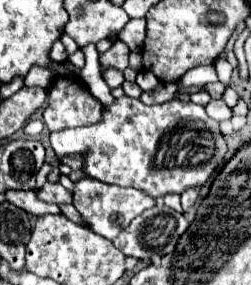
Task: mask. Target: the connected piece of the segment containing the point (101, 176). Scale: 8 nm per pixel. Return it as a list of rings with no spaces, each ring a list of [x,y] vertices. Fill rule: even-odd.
[[[127,95],[115,99],[111,105],[105,105],[103,119],[99,123],[51,133],[51,147],[57,155],[81,155],[81,171],[85,173],[85,177],[109,185],[133,187],[147,193],[153,199],[165,197],[169,193],[181,195],[191,187],[203,187],[213,177],[213,173],[225,165],[227,155],[227,143],[221,135],[219,123],[205,113],[205,107],[183,99],[173,99],[163,105],[149,107],[143,105],[139,99],[131,99]]]

